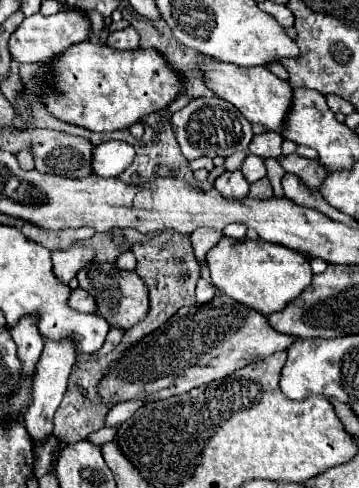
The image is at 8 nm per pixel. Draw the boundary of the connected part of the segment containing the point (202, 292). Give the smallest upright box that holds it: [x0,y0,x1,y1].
[196,279,214,303]

